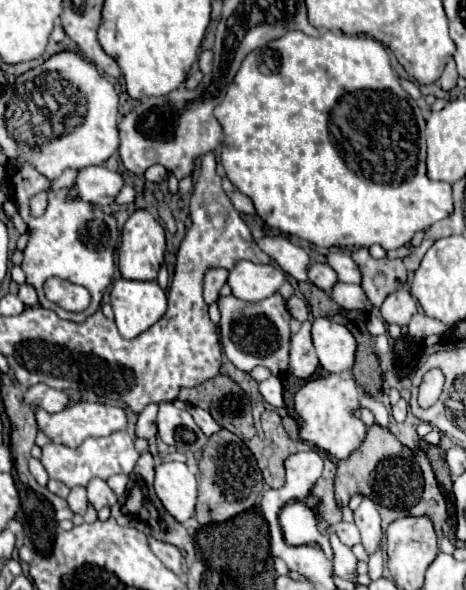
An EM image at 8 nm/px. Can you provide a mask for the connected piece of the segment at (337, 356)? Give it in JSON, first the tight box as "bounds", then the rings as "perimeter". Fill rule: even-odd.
{"bounds":[312,318,356,374],"perimeter":[[[316,318],[312,324],[312,340],[324,370],[340,374],[354,368],[356,340],[346,326],[328,318]]]}

